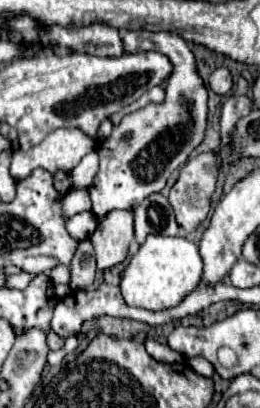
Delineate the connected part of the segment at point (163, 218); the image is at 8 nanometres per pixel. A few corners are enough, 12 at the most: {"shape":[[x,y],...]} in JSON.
{"shape":[[148,196],[136,210],[136,240],[178,236],[170,202]]}

